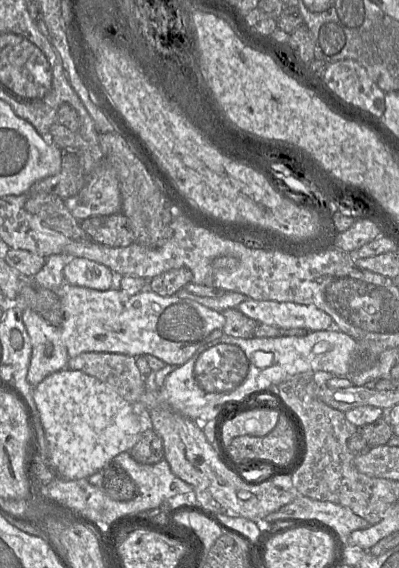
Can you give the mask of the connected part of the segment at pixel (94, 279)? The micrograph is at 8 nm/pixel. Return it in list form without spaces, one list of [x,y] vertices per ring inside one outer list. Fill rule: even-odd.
[[[69,258],[63,275],[66,284],[98,291],[111,288],[112,271],[105,265],[86,258]]]

